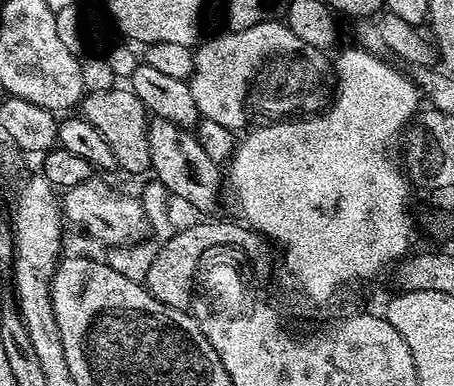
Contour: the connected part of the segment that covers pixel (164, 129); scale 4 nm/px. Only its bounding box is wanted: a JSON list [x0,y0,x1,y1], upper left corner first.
[148,116,222,212]

